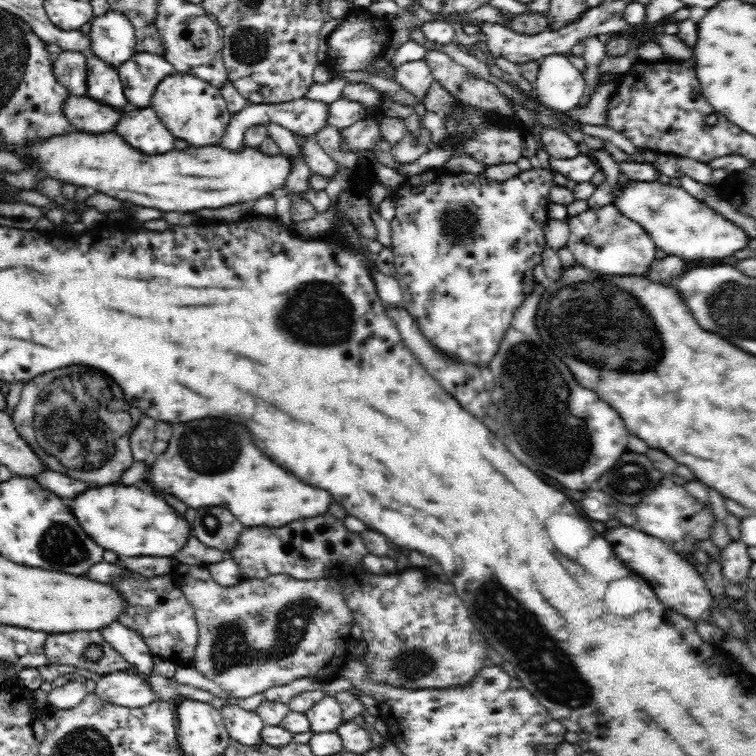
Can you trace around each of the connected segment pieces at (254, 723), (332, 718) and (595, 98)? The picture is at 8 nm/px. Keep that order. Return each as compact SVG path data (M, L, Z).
M226 704L218 710L220 710L222 722L224 722L230 738L234 738L240 744L248 744L248 746L264 744L262 738L260 738L260 732L266 724L264 724L264 720L260 718L258 712L244 710L236 704Z
M322 694L318 702L306 712L312 732L336 732L342 724L342 708L334 696Z
M616 82L608 84L608 86L592 92L592 96L590 96L586 106L578 106L574 110L566 110L566 112L560 112L560 114L566 114L576 124L590 124L590 126L606 128L608 126L608 118L606 118L608 110L606 108L608 108L610 100L614 98L616 86L618 86Z

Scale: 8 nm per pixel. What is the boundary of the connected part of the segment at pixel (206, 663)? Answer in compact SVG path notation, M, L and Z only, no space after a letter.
M180 564L172 576L190 604L194 606L198 620L198 646L192 664L202 676L216 682L232 698L248 698L262 694L270 686L282 686L296 678L322 674L326 666L334 668L334 674L342 666L338 662L340 642L350 638L350 628L354 626L352 610L346 604L346 576L338 578L310 578L300 580L288 574L274 574L264 580L244 580L238 586L220 586L212 576L208 566L186 566Z

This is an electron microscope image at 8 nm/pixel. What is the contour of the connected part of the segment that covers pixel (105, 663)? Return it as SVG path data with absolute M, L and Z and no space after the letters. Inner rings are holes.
M98 630L50 634L46 640L46 656L50 664L74 666L78 670L90 670L94 674L98 672L102 676L108 676L112 672L136 672L136 666L126 662L122 654L112 648ZM92 646L98 646L102 652L96 662L86 660L86 650Z

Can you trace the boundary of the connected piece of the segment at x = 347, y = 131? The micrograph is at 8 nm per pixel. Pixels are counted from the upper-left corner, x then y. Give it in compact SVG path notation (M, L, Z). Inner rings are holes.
M372 118L354 122L340 132L340 148L344 152L360 154L362 150L372 150L380 142L380 124Z

